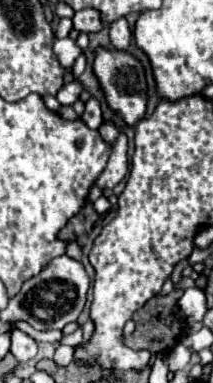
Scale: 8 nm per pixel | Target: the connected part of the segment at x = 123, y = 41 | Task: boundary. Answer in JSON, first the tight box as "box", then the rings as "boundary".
{"box":[109,19,131,51],"boundary":[[[117,19],[109,25],[109,31],[111,31],[111,45],[119,51],[125,51],[129,47],[129,41],[131,41],[131,31],[129,31],[129,25],[125,19]]]}

